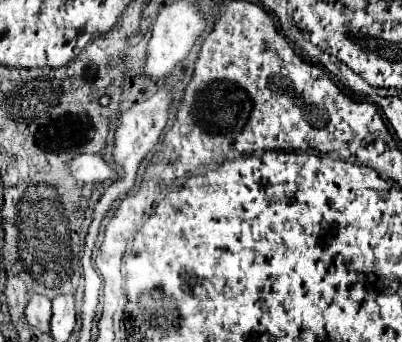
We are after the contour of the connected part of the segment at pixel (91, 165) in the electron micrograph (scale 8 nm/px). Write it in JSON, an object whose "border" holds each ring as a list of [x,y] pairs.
{"border":[[[80,154],[70,164],[72,176],[82,184],[96,184],[108,182],[116,178],[116,168],[110,166],[100,154]]]}

